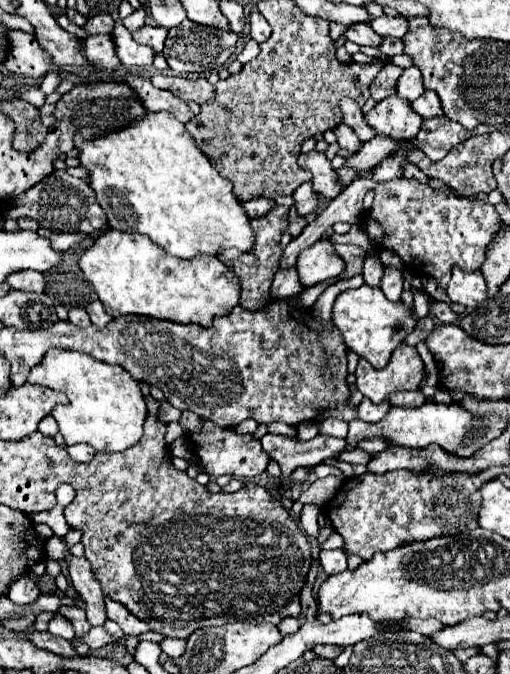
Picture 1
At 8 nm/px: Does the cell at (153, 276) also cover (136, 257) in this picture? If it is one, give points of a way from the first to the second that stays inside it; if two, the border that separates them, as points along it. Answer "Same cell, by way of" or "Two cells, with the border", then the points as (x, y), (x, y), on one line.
Same cell, by way of (143, 265)

